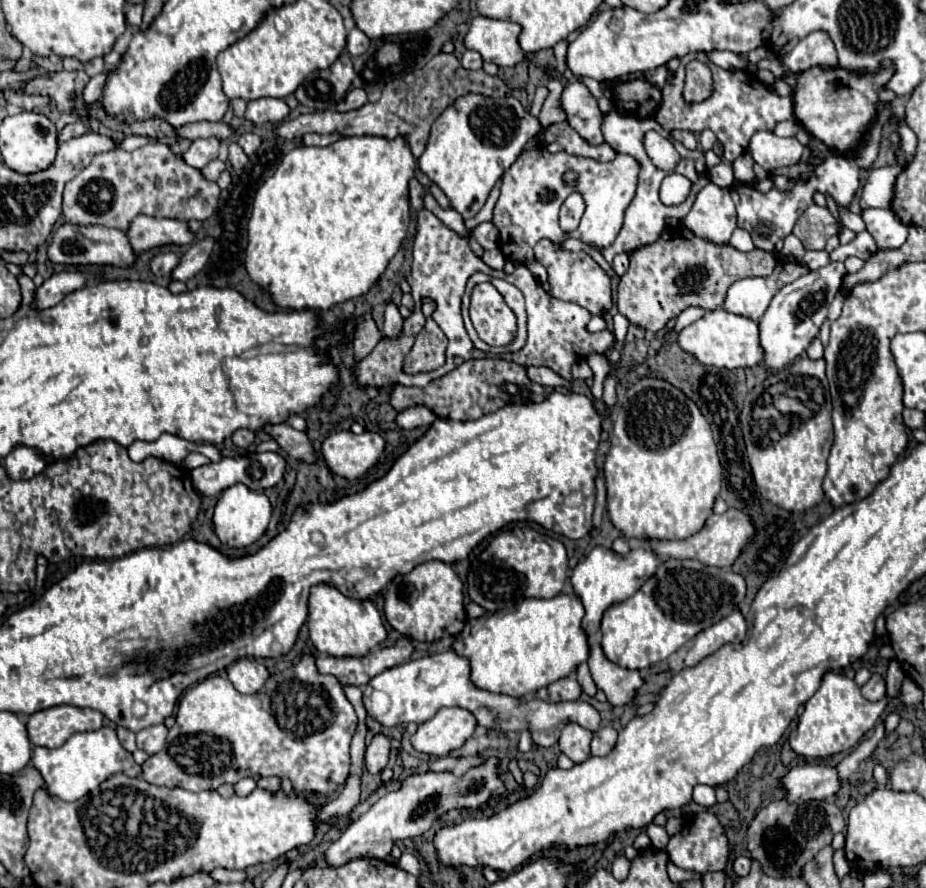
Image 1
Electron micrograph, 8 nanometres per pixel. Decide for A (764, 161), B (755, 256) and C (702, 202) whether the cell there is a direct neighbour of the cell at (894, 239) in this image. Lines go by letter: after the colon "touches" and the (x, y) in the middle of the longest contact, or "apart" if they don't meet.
A: apart
B: apart
C: apart

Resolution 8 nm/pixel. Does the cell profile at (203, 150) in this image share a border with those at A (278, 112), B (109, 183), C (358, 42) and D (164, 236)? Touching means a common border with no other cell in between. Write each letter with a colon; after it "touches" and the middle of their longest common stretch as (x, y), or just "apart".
A: apart
B: touches (191, 165)
C: apart
D: apart

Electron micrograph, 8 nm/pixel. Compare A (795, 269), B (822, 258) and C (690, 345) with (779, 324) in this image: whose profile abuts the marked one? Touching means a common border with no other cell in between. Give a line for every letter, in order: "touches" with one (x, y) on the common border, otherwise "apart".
A: touches (780, 289)
B: touches (821, 267)
C: touches (759, 343)

